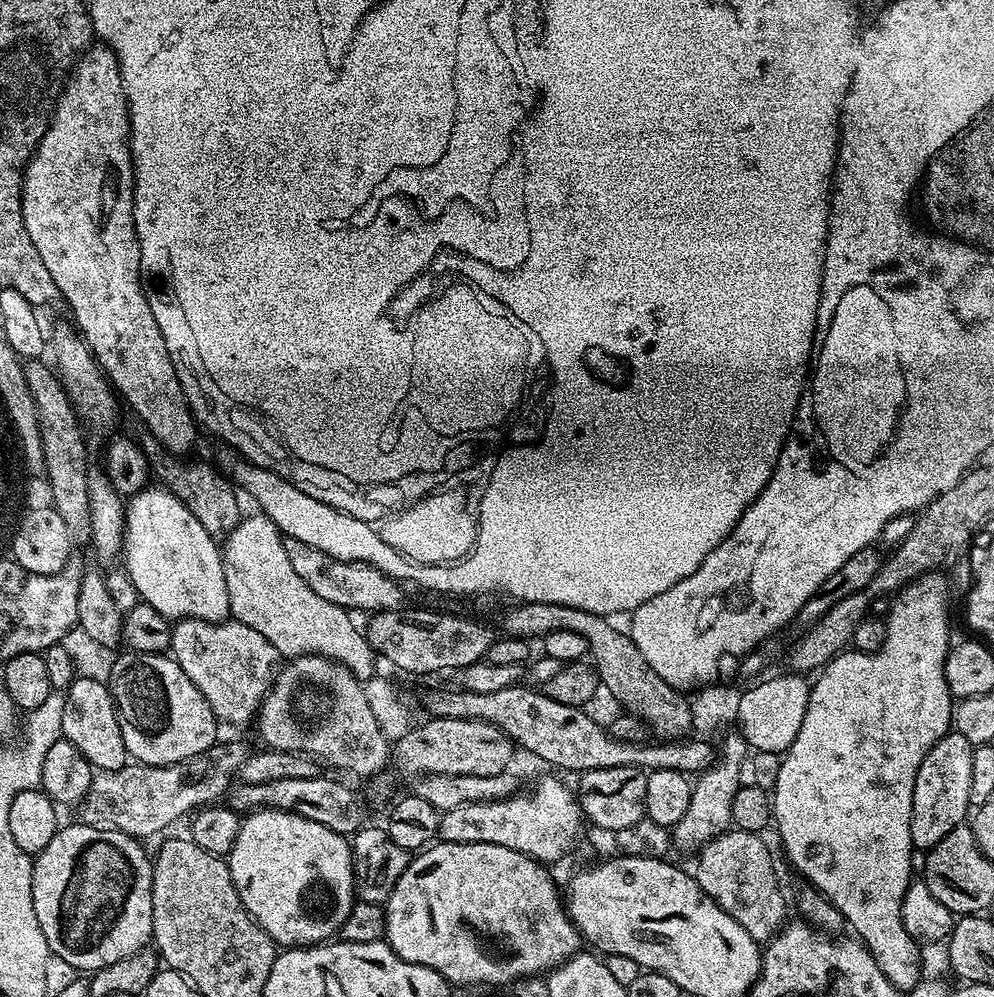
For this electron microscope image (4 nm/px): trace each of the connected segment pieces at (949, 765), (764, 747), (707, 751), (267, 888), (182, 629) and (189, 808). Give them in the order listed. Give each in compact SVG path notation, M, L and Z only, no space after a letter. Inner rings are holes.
M952 730L926 754L914 782L914 806L910 818L913 849L932 848L942 842L950 830L965 823L970 812L970 758L973 747L966 738L962 738L962 734Z
M800 674L788 676L772 676L753 688L741 691L738 707L738 731L749 746L758 752L787 752L789 746L798 738L798 730L802 730L802 718L806 718L808 709L809 681Z
M519 684L492 694L474 694L465 688L447 691L444 686L436 686L438 712L434 718L488 721L511 737L513 743L519 747L521 745L538 759L562 770L576 772L575 774L583 774L592 769L612 769L620 765L630 765L647 771L670 769L685 774L699 774L718 759L717 747L704 738L662 740L656 742L658 744L616 739L584 708L565 706L562 702L554 701L546 692L524 687L525 685Z
M261 808L257 811L247 813L240 821L240 830L238 832L238 842L234 844L234 850L226 858L230 878L238 890L238 898L242 898L242 906L266 930L266 934L276 943L277 946L287 946L288 948L298 948L301 946L315 946L331 941L339 933L339 930L352 912L353 904L357 903L356 879L352 869L352 846L351 843L341 833L330 830L322 826L322 822L310 822L310 818L302 818L293 812L279 812L273 808Z
M231 618L219 623L177 621L172 627L170 654L210 703L217 721L228 724L249 725L256 718L280 664L278 650L268 639Z
M217 742L202 754L177 764L154 766L129 762L113 772L100 772L93 775L90 790L78 805L79 823L137 838L152 836L184 815L185 819L189 814L217 803L220 795L233 787L249 755L249 749L240 744Z

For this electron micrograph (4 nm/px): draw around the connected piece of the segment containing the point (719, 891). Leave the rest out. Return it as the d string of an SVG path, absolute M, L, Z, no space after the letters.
M726 831L699 849L694 869L696 881L704 893L714 898L714 902L718 902L722 910L758 942L771 940L786 924L784 896L776 881L776 864L764 838L755 832Z

